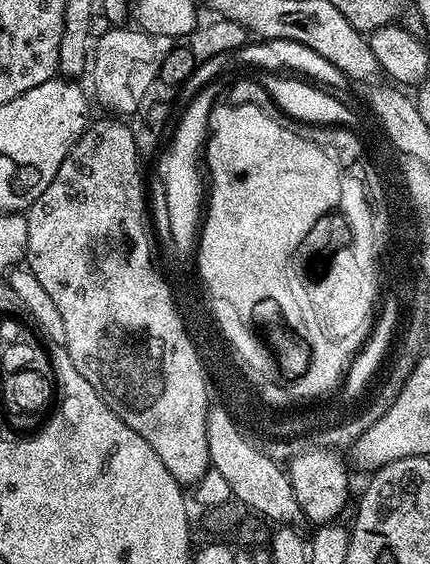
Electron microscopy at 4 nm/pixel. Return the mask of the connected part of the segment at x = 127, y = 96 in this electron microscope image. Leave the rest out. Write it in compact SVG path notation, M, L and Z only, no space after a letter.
M119 25L96 38L89 67L89 78L98 103L113 112L110 114L119 117L129 117L129 114L142 108L145 95L158 80L162 61L161 51L157 49L158 44L154 38L138 28L127 28Z

